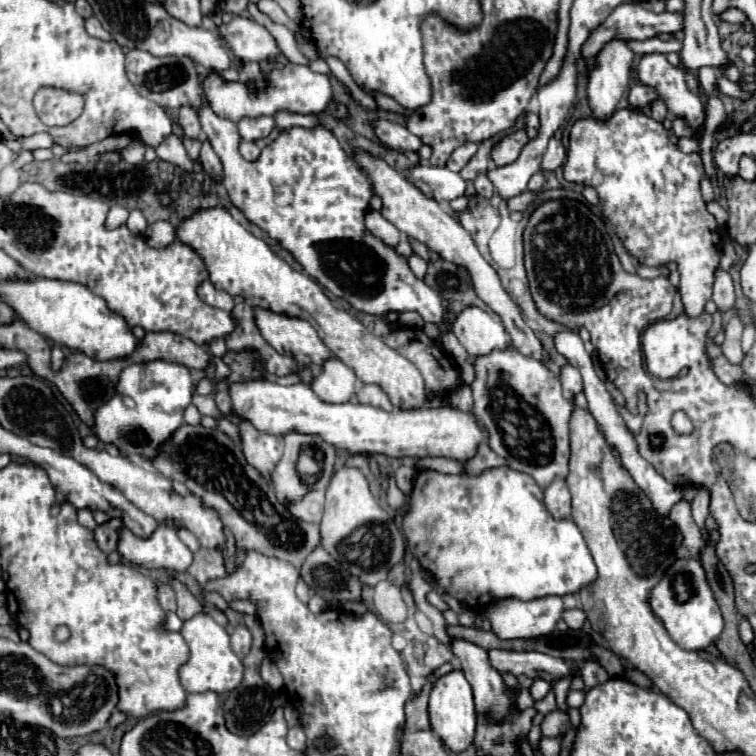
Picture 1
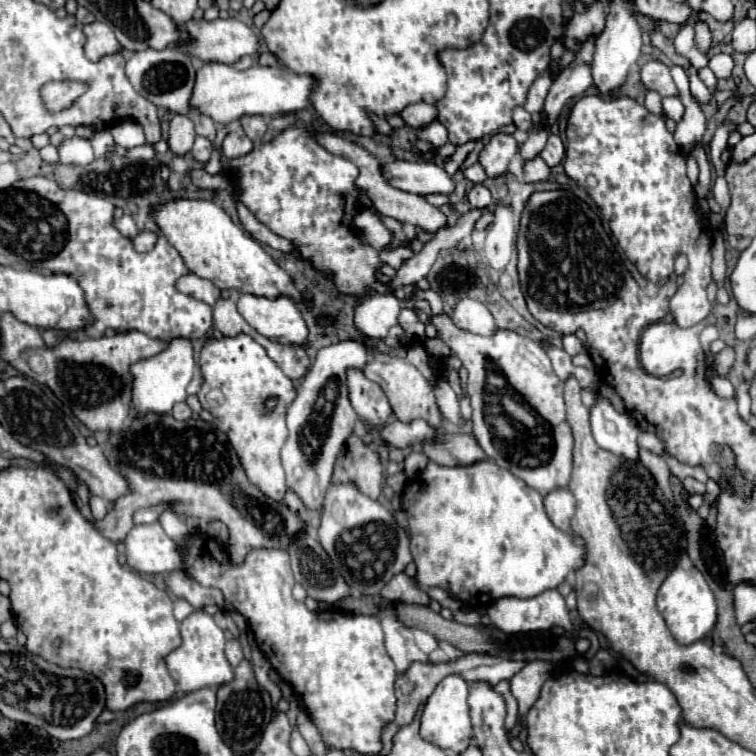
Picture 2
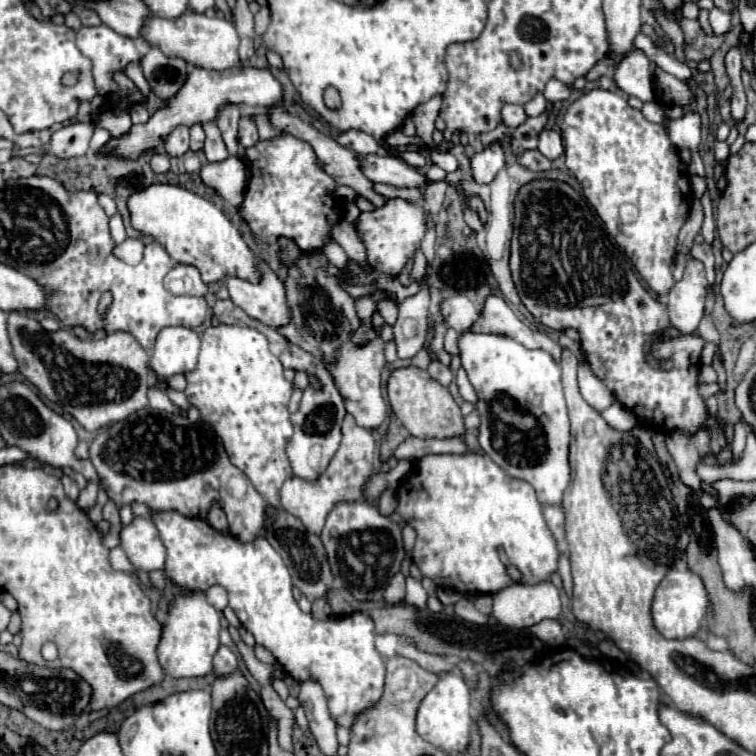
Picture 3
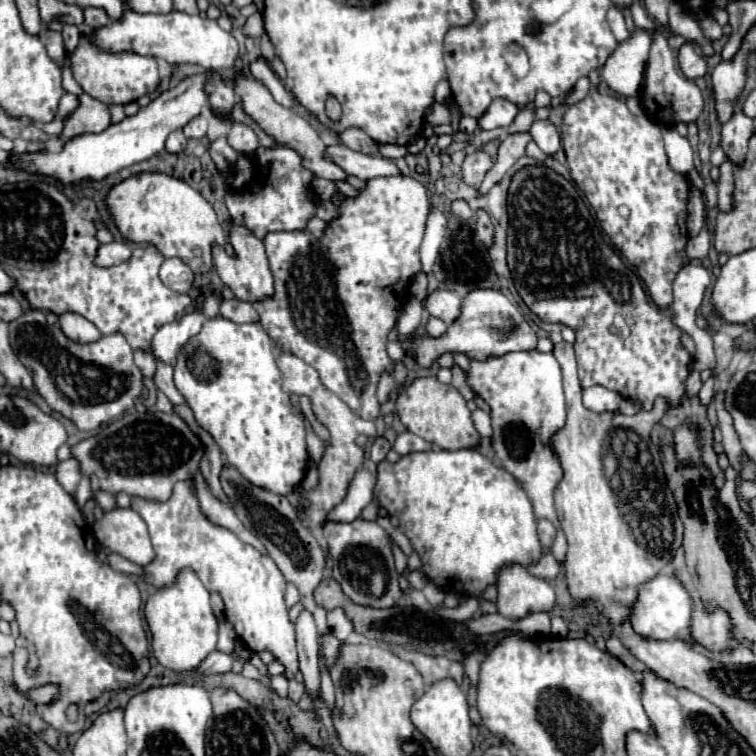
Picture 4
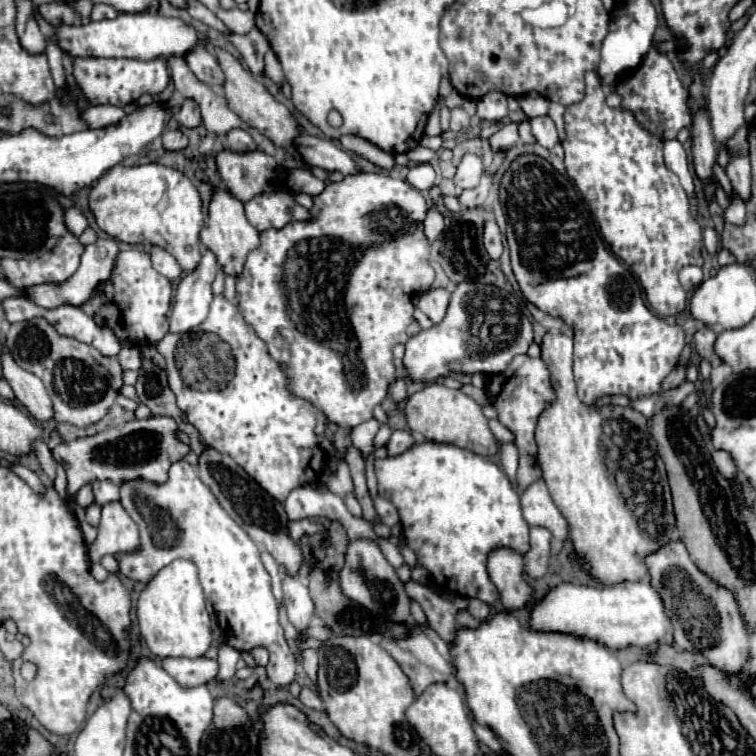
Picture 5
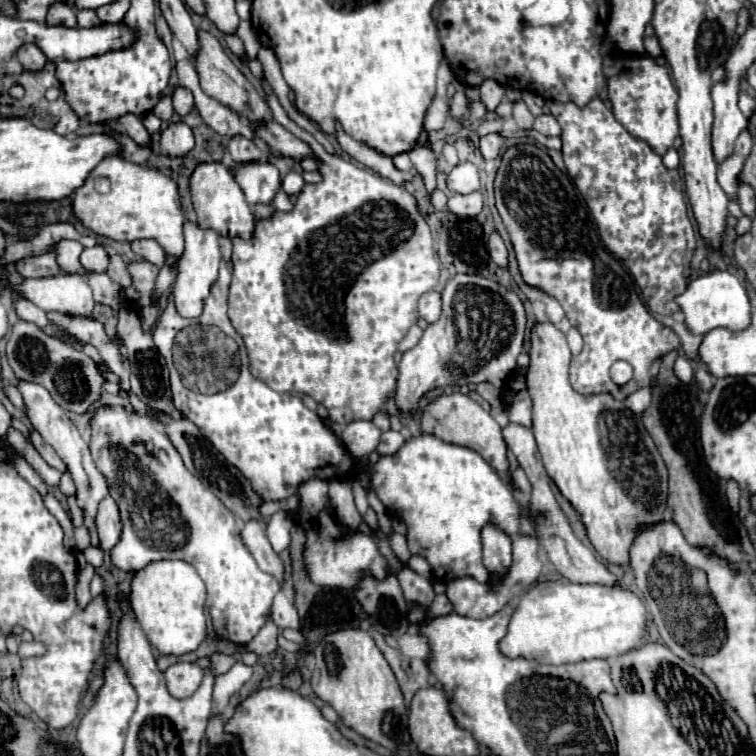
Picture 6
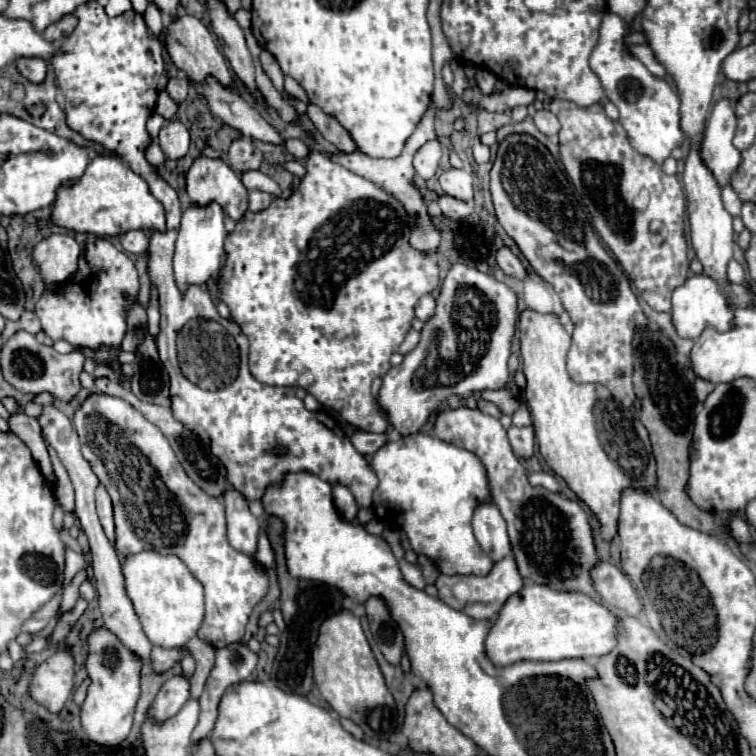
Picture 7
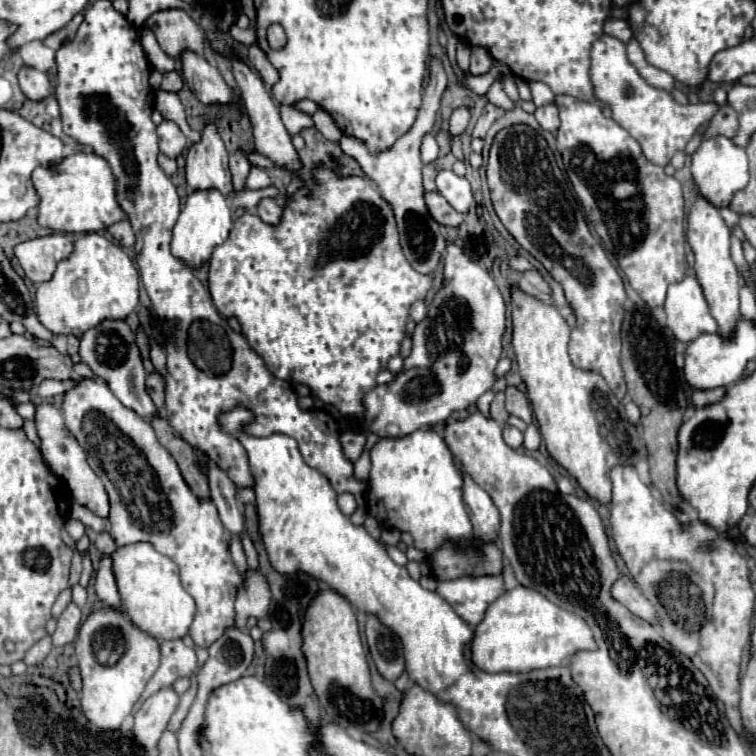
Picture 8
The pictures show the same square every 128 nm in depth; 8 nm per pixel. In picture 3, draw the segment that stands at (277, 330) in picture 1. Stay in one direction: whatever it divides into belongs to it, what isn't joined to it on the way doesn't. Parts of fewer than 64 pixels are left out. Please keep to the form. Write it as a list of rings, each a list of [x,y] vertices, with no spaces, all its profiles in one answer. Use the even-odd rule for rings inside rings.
[[[264,260],[260,264],[260,280],[256,284],[248,280],[240,280],[236,276],[228,276],[226,286],[230,298],[236,306],[240,306],[248,316],[268,324],[272,328],[284,326],[290,322],[290,308],[286,304],[286,292],[282,280],[270,270]]]

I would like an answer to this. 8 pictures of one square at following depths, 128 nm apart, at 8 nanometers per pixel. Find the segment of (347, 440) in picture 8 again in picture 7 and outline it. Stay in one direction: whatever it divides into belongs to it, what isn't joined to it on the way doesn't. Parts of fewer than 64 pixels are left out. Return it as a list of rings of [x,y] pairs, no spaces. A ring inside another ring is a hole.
[[[356,430],[352,436],[352,446],[360,452],[360,454],[374,454],[382,444],[386,444],[386,434],[372,434],[372,432],[364,432],[364,430]]]

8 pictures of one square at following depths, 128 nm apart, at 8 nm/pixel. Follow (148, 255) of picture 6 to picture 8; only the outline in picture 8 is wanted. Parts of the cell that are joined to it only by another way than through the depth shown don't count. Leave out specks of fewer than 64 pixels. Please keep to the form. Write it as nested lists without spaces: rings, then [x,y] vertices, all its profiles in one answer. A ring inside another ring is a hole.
[[[120,220],[120,222],[112,224],[112,226],[108,226],[106,230],[114,236],[116,242],[120,242],[120,246],[124,246],[124,248],[134,246],[134,232],[132,232],[128,220]]]

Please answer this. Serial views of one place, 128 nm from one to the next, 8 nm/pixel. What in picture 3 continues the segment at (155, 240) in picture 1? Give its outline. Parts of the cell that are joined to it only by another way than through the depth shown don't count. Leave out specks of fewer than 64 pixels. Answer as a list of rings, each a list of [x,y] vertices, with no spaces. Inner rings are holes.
[[[128,238],[114,248],[114,254],[116,258],[122,258],[126,264],[138,264],[142,260],[142,250],[144,250],[144,244],[140,240]]]

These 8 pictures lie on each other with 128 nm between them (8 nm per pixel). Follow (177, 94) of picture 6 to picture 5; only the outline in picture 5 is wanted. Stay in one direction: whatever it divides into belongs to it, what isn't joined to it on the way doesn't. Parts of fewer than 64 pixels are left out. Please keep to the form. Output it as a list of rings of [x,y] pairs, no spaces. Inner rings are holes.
[[[186,98],[180,106],[176,106],[176,116],[174,116],[174,120],[176,120],[180,126],[184,126],[184,128],[196,128],[196,126],[202,122],[198,104],[196,104],[194,100]]]

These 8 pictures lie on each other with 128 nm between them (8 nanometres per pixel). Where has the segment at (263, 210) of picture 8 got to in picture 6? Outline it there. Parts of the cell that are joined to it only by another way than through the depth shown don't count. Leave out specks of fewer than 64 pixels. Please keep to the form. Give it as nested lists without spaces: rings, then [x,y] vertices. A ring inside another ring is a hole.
[[[254,162],[246,166],[236,166],[234,168],[234,178],[240,184],[246,202],[250,206],[256,204],[270,204],[274,194],[280,188],[280,176],[276,166],[270,162]]]

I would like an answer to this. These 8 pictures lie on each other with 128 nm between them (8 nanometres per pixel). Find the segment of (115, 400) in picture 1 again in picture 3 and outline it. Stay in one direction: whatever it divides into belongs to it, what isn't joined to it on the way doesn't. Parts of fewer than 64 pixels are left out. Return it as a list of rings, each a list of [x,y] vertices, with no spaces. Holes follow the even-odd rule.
[[[184,326],[162,328],[150,356],[150,366],[158,374],[160,388],[166,386],[164,380],[168,376],[194,370],[198,350],[200,350],[200,336],[196,334],[196,330]]]

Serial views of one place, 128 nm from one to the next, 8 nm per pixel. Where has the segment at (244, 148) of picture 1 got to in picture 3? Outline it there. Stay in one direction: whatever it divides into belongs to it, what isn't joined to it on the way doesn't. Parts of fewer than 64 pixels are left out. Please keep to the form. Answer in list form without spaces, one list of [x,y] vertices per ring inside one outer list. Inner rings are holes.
[[[224,108],[224,112],[220,112],[220,116],[216,116],[216,126],[220,128],[220,132],[224,136],[224,142],[228,146],[228,152],[232,156],[238,156],[242,152],[240,144],[236,140],[236,136],[238,136],[238,120],[240,120],[238,108]]]

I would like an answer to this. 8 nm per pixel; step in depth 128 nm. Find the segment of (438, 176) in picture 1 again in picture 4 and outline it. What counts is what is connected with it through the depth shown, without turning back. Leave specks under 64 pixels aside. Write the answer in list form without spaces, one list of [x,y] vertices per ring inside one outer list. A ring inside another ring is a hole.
[[[344,144],[328,146],[328,160],[336,160],[336,164],[340,164],[340,168],[344,168],[344,172],[348,172],[360,180],[400,174],[400,170],[396,168],[396,164],[392,160],[386,160],[382,156],[368,156],[368,154],[350,150]]]

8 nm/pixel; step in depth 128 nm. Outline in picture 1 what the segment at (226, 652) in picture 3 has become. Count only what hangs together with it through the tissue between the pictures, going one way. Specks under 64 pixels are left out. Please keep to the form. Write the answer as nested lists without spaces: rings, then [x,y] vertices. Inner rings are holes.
[[[238,626],[232,636],[230,636],[230,642],[232,642],[232,650],[236,652],[236,656],[244,658],[248,652],[250,652],[250,644],[252,644],[252,634],[248,632],[248,628],[244,626]]]

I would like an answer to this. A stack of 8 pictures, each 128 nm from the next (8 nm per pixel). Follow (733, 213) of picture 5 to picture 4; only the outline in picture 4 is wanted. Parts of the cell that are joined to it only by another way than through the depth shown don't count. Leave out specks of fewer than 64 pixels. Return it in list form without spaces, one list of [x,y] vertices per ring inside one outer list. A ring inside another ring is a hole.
[[[726,160],[720,166],[720,180],[718,180],[718,210],[730,212],[734,204],[734,176],[732,176],[732,164]]]

